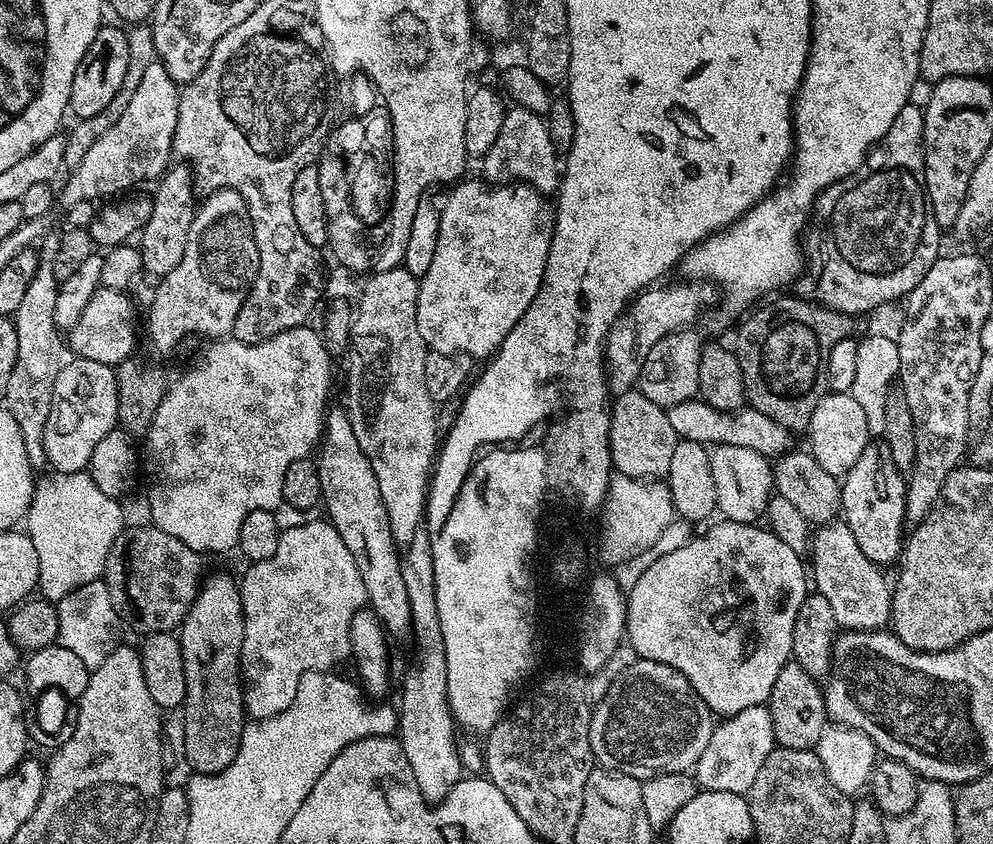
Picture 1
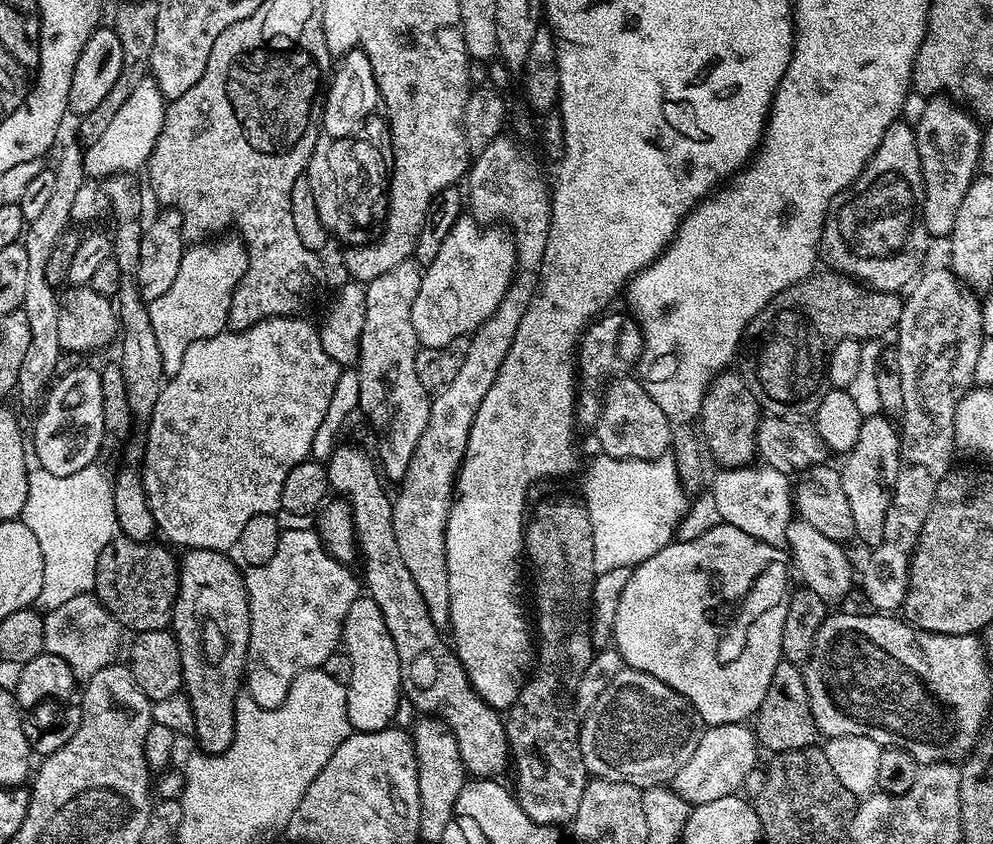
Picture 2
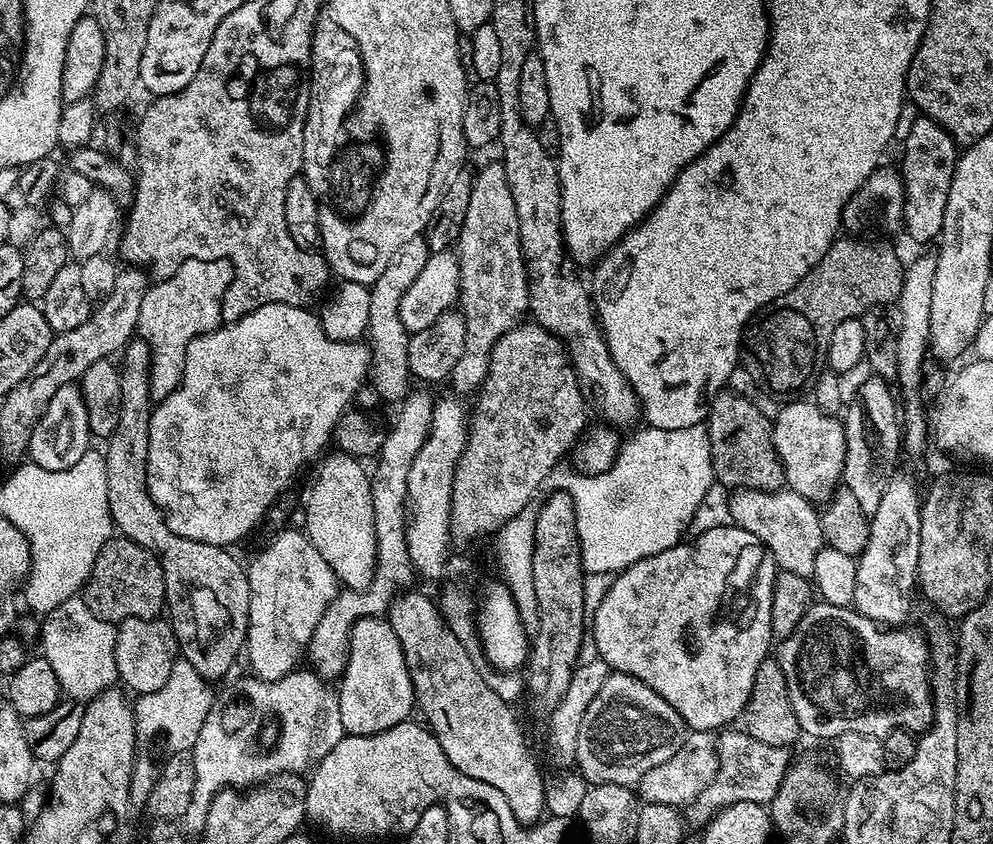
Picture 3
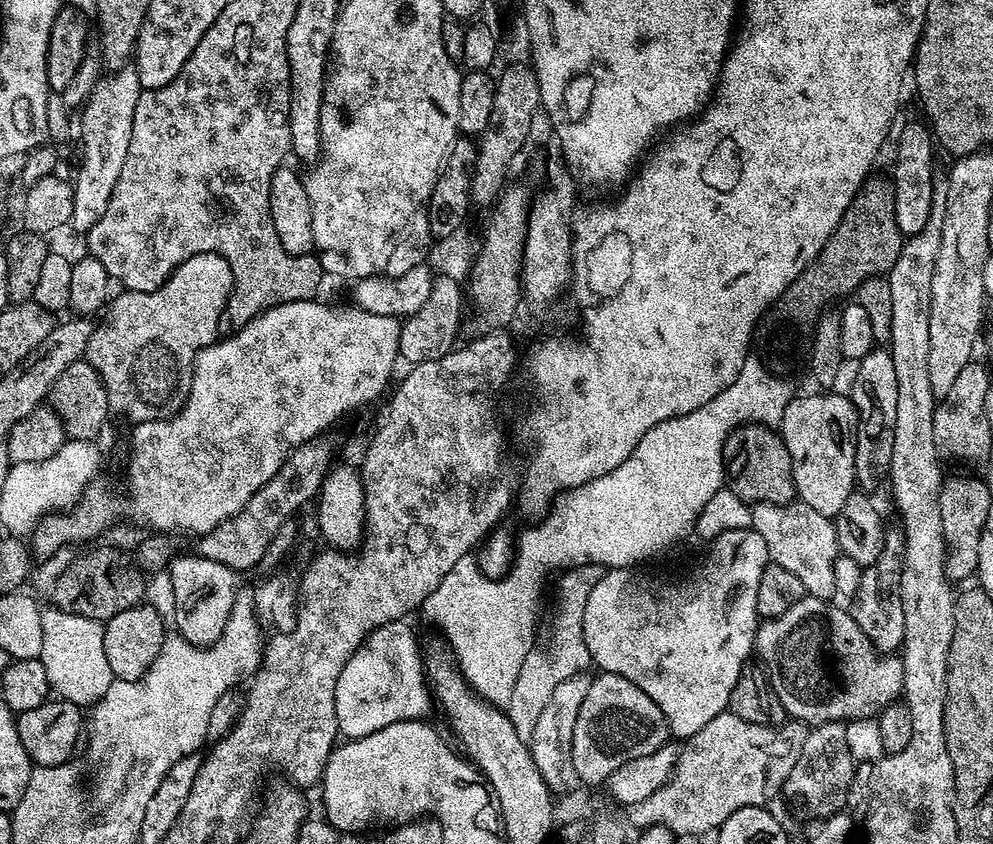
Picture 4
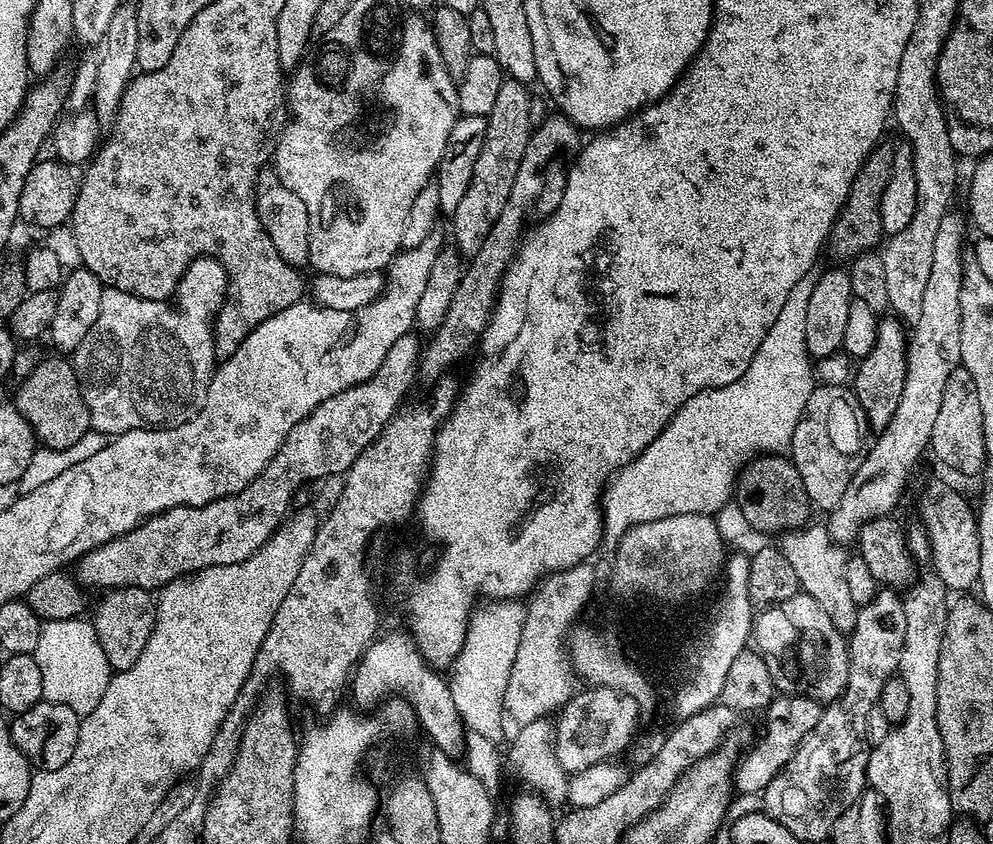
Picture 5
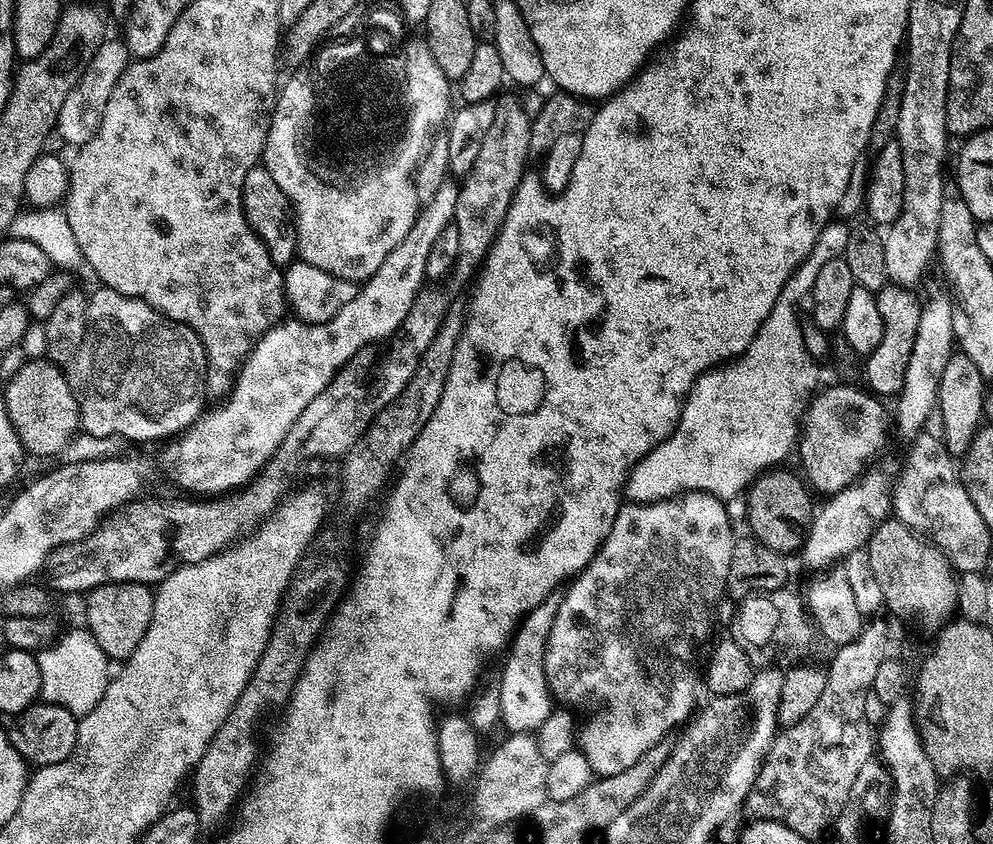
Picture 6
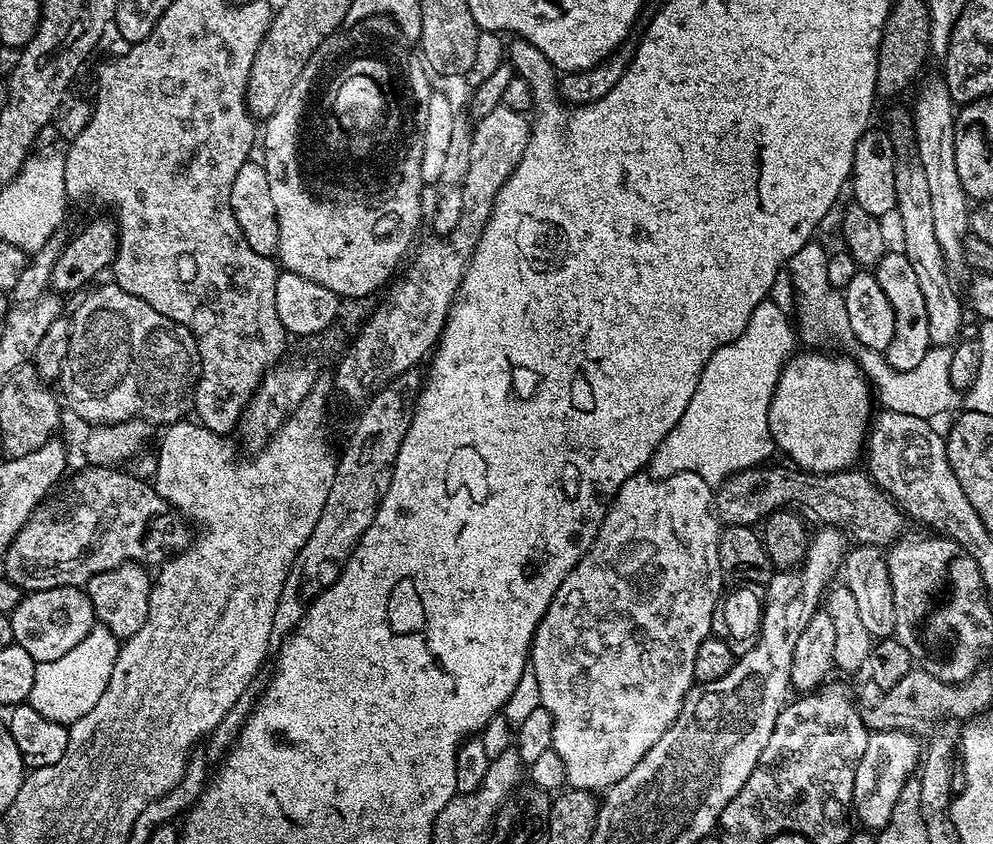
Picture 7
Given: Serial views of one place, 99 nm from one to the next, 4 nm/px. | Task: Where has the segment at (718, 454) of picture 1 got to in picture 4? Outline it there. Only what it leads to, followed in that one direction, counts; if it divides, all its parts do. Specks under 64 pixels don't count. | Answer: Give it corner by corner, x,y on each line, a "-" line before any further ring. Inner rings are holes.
799,502
754,504
751,505
751,510
751,528
762,534
762,542
766,542
771,563
786,566
786,570
798,574
807,595
831,601
837,595
834,562
841,555
840,543
836,540
835,523
818,510

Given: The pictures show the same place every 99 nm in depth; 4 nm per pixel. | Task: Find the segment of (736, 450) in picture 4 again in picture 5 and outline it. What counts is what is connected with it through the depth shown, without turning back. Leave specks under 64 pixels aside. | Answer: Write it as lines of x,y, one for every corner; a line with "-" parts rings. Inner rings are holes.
760,454
749,459
740,469
736,478
734,501
742,508
751,531
791,532
809,523
808,515
814,512
814,505
806,494
806,486
802,486
802,474
792,465
791,459
784,454

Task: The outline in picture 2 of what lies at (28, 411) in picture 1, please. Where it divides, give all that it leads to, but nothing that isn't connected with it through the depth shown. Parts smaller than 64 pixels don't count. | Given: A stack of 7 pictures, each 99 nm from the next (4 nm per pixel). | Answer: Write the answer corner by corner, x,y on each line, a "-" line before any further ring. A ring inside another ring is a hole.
66,128
59,133
48,158
52,173
55,175
53,197
49,197
41,214
27,223
22,237
26,258
29,259
29,274
26,277
25,297
20,310
27,318
27,325
30,326
31,340
26,348
26,356
23,358
22,370
19,372
14,390
17,398
19,396
26,406
41,399
48,384
46,380
53,374
58,358
62,356
62,349
58,342
59,299
55,287
46,278
46,261
50,258
50,253
54,250
58,238
69,227
73,199
75,199
78,188
86,182
83,147
73,131
71,133

